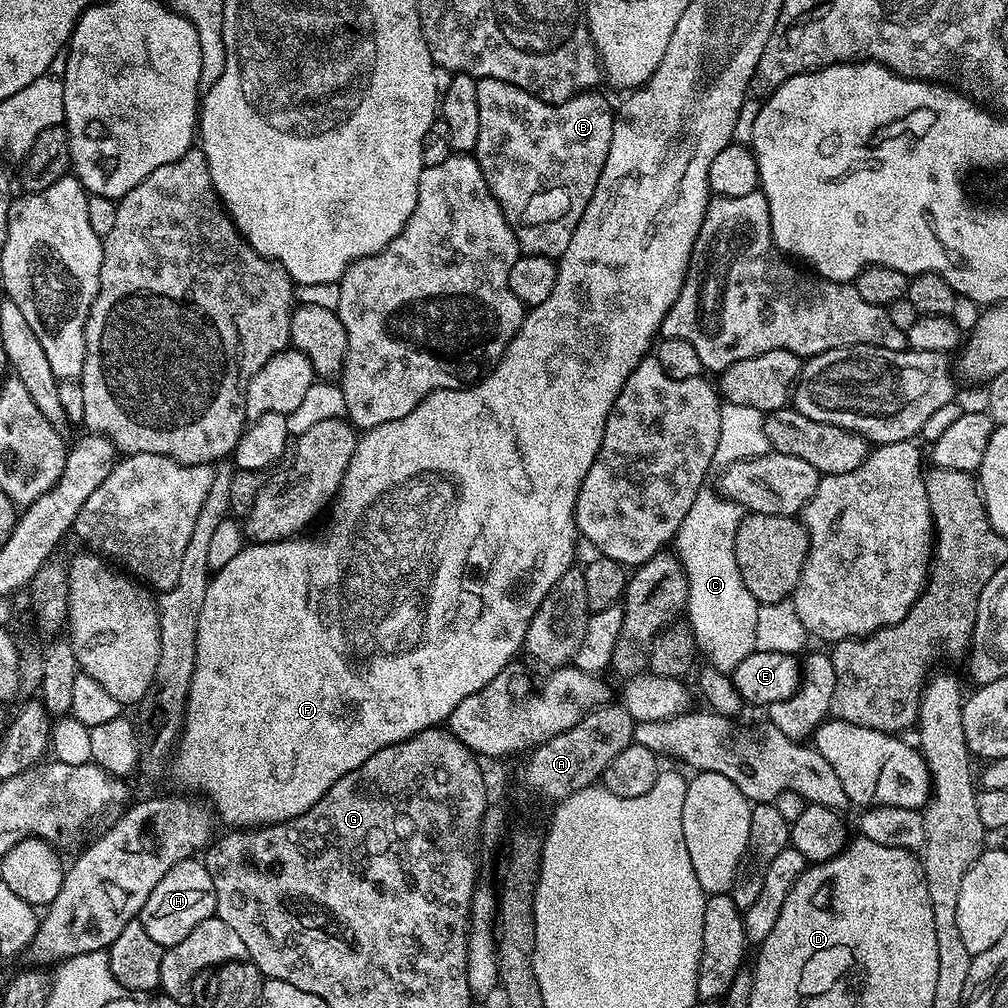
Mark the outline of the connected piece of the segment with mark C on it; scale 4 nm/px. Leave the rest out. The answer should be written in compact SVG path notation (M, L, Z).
M701 488L694 498L690 514L686 514L675 534L674 548L687 575L686 620L695 635L696 645L703 653L705 650L713 667L730 674L743 658L756 650L760 605L742 582L737 566L737 530L746 515L745 509L721 496L719 491L712 489L711 492L710 488Z

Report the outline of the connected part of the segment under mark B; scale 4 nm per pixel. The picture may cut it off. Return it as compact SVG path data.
M494 78L477 79L476 85L478 86L478 122L480 123L480 129L478 130L478 142L476 143L474 155L478 166L482 170L482 174L486 178L486 186L490 186L494 198L500 204L502 214L506 218L506 222L514 230L516 240L520 244L521 249L530 256L558 258L566 250L566 246L570 246L570 238L574 234L574 230L578 226L578 222L582 218L590 198L594 194L594 186L598 186L598 178L602 174L602 166L606 166L606 154L610 150L610 138L612 137L614 108L611 108L599 96L599 91L596 90L580 92L561 104L548 104L545 100L540 100L532 92L527 92L518 86L507 84Z

